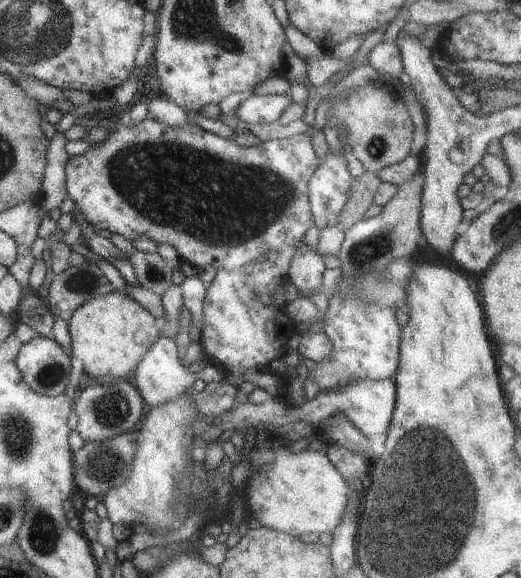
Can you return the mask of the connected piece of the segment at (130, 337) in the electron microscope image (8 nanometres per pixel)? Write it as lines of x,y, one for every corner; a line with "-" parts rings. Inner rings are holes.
115,291
87,300
66,322
71,338
71,357
80,360
83,372
92,377
129,378
147,348
160,337
151,314
129,296

